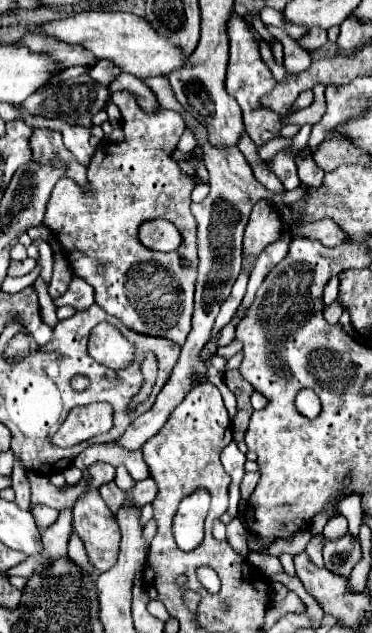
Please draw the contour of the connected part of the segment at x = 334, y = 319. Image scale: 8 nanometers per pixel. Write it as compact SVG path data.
M337 298L327 309L324 310L324 317L330 324L337 324L343 312L343 308Z

